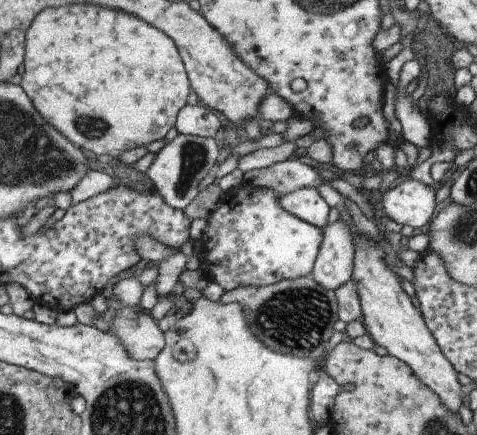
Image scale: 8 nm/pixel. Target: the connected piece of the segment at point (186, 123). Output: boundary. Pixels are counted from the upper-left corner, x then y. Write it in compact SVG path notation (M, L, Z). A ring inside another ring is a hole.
M185 105L176 114L174 127L179 135L195 135L196 137L213 137L219 130L217 116L205 106Z

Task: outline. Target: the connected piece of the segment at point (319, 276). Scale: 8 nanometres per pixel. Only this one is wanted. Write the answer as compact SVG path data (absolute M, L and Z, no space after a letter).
M339 219L321 231L323 238L309 276L317 286L333 291L352 276L352 231Z

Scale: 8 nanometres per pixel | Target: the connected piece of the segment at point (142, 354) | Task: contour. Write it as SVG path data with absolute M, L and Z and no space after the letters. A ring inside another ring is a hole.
M121 307L115 318L109 321L113 328L108 331L120 340L128 355L135 360L154 359L164 347L164 332L153 322L147 311L135 307Z

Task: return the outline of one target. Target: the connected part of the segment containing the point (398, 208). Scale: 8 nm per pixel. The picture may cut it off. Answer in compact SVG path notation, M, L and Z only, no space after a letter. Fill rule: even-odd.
M414 179L404 180L396 187L389 189L381 198L381 208L388 218L403 226L411 226L417 232L423 231L435 212L438 210L435 191L429 185Z

